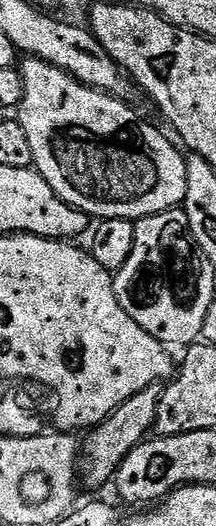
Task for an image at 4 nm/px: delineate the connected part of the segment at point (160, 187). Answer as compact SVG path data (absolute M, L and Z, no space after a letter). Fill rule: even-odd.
M22 58L19 70L25 82L19 121L23 125L23 133L27 133L27 141L31 144L33 167L47 180L51 189L55 189L59 198L79 208L87 217L93 218L94 215L94 220L97 221L136 221L148 215L172 211L184 204L189 178L186 156L181 155L182 148L172 138L169 140L159 128L152 127L145 119L140 119L125 104L124 98L83 85L63 69L38 59Z

